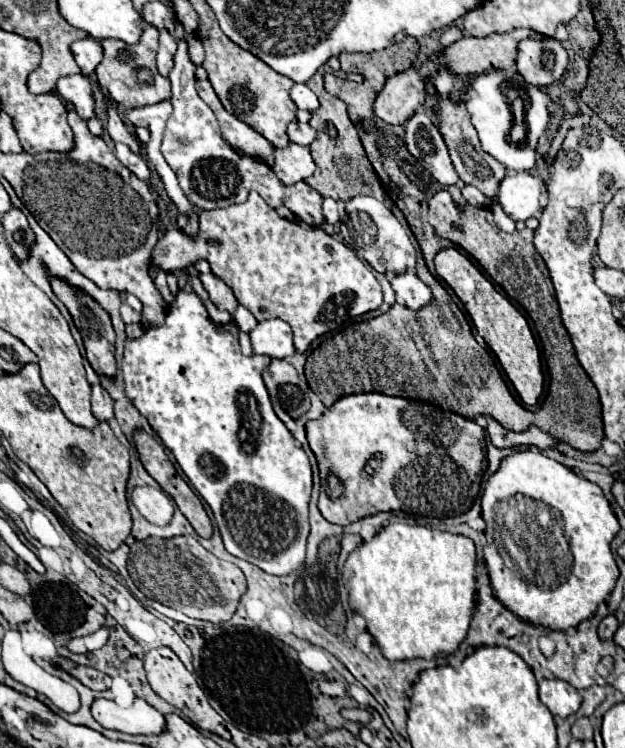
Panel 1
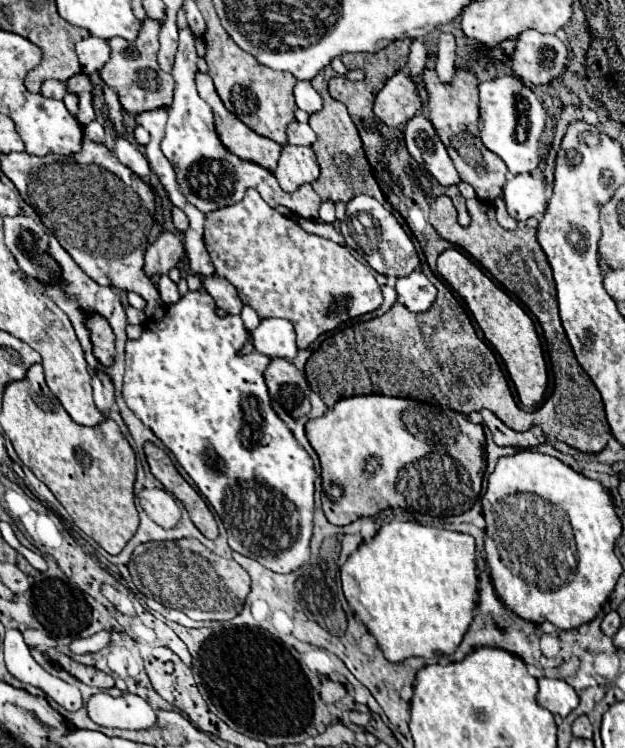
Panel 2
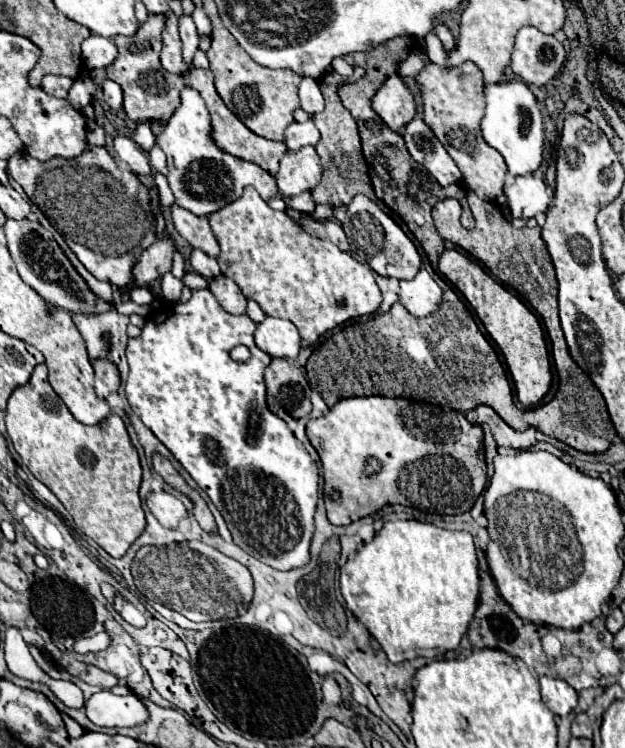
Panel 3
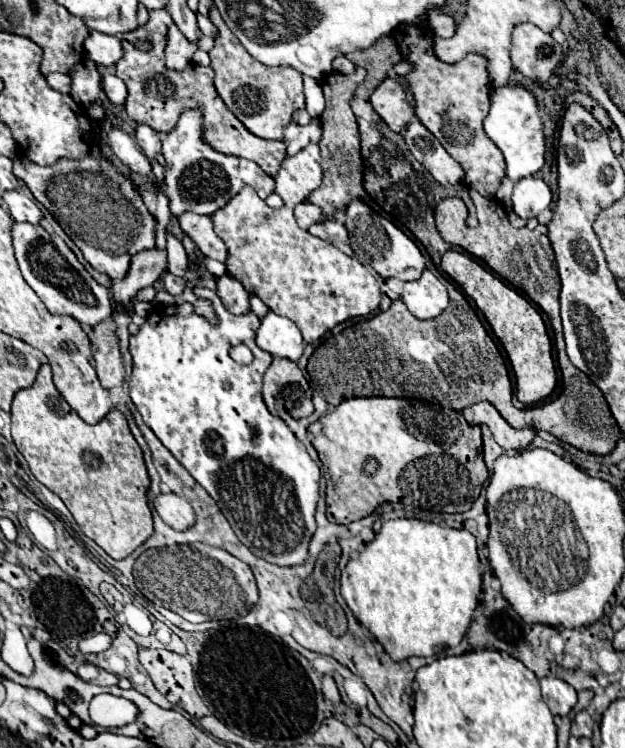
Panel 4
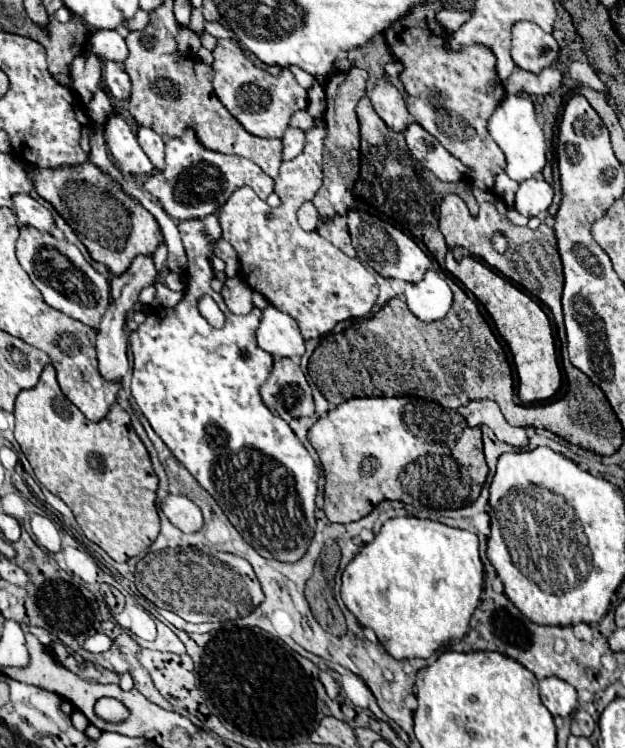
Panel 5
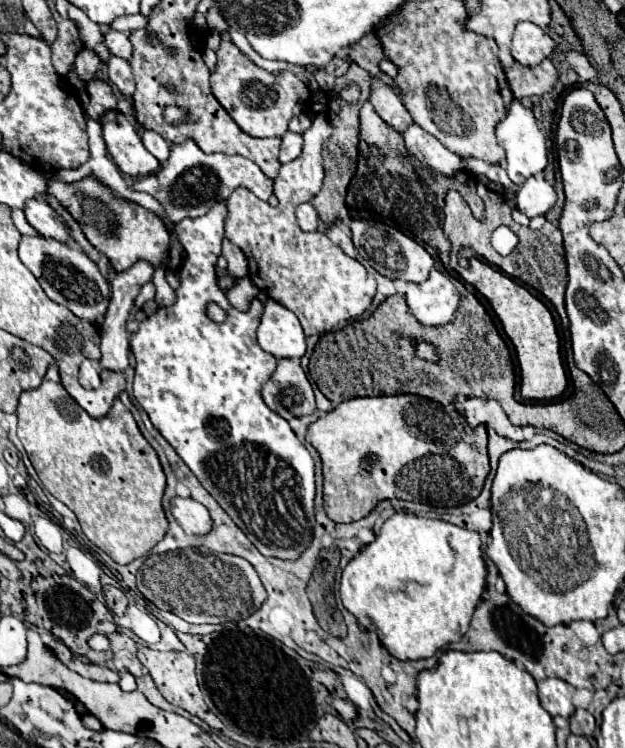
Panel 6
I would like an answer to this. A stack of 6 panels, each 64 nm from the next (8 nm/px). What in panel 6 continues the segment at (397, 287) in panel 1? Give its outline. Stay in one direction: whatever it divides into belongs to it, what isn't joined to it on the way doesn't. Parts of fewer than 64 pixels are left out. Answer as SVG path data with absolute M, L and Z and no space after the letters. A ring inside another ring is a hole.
M434 268L426 282L408 284L406 302L420 324L444 326L456 320L456 308L462 304L462 294L446 272Z

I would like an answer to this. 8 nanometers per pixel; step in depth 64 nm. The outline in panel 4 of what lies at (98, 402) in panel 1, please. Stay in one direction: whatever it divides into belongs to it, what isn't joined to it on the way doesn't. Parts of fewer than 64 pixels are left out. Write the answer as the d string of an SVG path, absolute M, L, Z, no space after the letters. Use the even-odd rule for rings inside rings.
M114 316L104 318L94 328L94 360L100 384L104 388L114 388L124 382L124 358L120 354L120 342L116 336Z

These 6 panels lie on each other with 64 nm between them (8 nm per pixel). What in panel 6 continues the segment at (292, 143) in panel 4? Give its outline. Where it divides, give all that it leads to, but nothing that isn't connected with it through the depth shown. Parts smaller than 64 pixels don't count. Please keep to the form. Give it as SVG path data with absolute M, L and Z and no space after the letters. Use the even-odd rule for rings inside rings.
M286 132L282 138L282 148L280 148L280 162L292 162L302 154L302 136L294 132Z

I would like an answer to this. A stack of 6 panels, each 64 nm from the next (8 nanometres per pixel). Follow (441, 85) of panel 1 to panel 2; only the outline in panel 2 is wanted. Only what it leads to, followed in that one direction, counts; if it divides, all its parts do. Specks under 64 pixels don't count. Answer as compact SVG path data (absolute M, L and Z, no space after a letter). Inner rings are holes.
M442 32L438 38L438 62L436 72L442 82L450 82L456 70L456 42L454 36L448 32Z

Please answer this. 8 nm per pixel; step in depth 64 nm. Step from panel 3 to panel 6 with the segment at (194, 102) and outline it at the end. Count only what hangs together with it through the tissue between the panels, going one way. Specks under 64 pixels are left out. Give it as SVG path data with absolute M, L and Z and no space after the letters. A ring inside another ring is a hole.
M186 140L182 144L172 144L166 166L156 174L138 178L132 184L132 190L152 194L164 206L168 220L176 224L184 218L204 216L212 208L212 204L226 200L238 186L252 190L260 200L268 200L272 194L272 180L266 178L252 160L244 156L204 154L192 140Z

